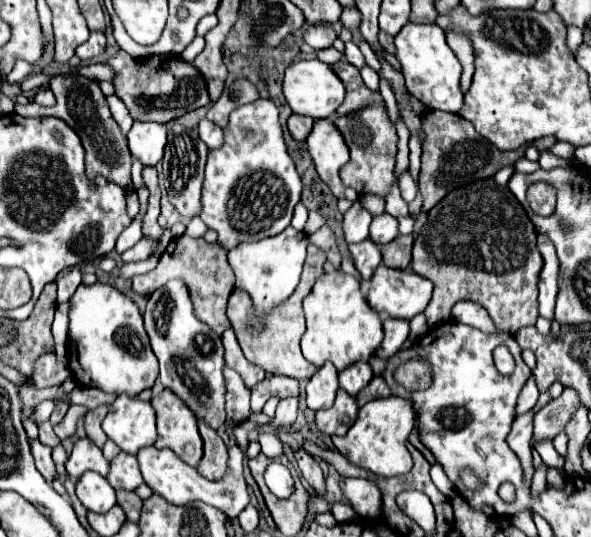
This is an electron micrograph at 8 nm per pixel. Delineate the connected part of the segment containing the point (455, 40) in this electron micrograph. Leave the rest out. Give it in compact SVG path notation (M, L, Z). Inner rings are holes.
M445 30L447 36L447 44L451 46L451 50L455 52L455 56L459 58L461 66L463 66L463 74L461 74L461 90L467 92L469 84L471 84L471 76L473 76L473 42L469 42L467 34L455 32L455 30Z

